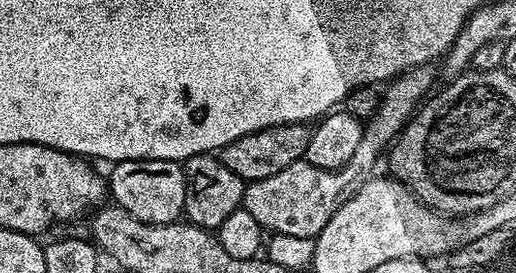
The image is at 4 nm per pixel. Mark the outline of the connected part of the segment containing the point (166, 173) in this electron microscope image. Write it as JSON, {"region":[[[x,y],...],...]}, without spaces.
{"region":[[[138,159],[121,161],[110,170],[109,195],[114,206],[125,209],[125,213],[137,217],[137,221],[161,225],[174,223],[184,214],[187,178],[179,163],[164,159]]]}

